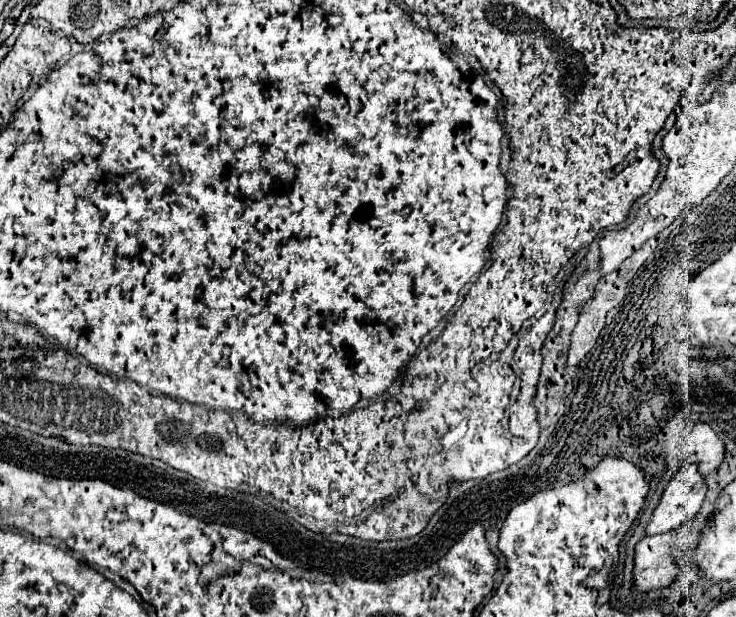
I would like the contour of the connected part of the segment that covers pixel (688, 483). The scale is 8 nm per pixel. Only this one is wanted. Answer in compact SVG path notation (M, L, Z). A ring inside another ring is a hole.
M685 463L679 467L661 495L659 505L647 525L647 535L657 535L675 529L683 521L691 521L705 499L707 483L699 473L699 463Z

